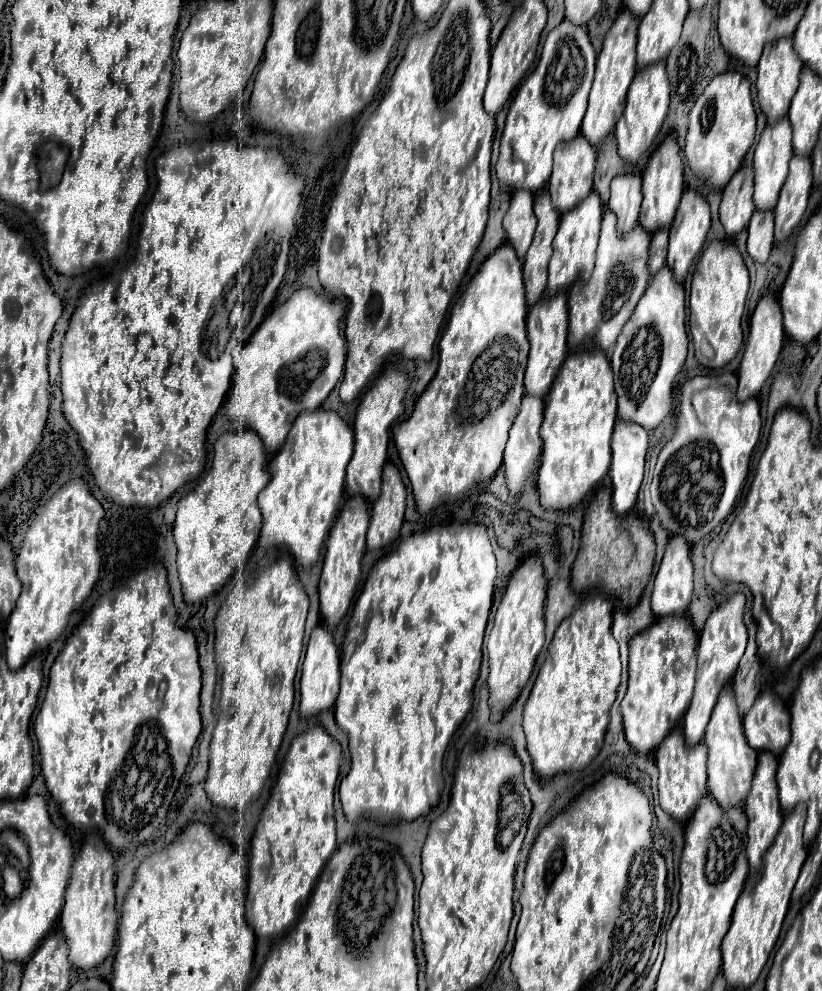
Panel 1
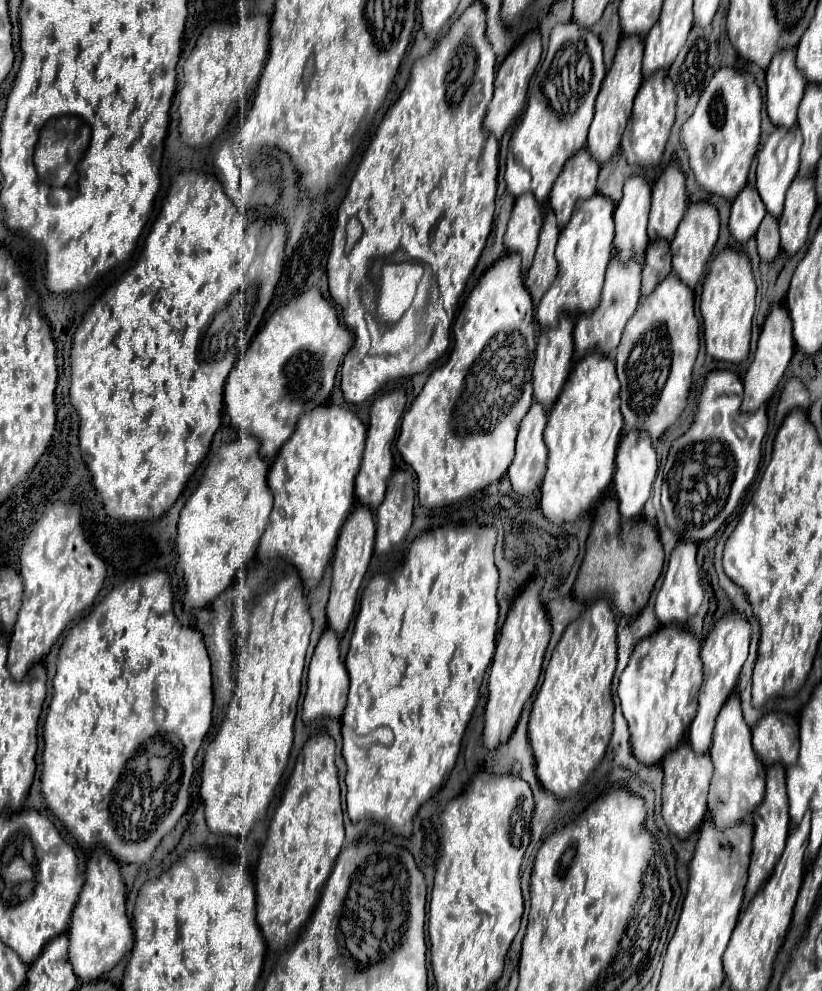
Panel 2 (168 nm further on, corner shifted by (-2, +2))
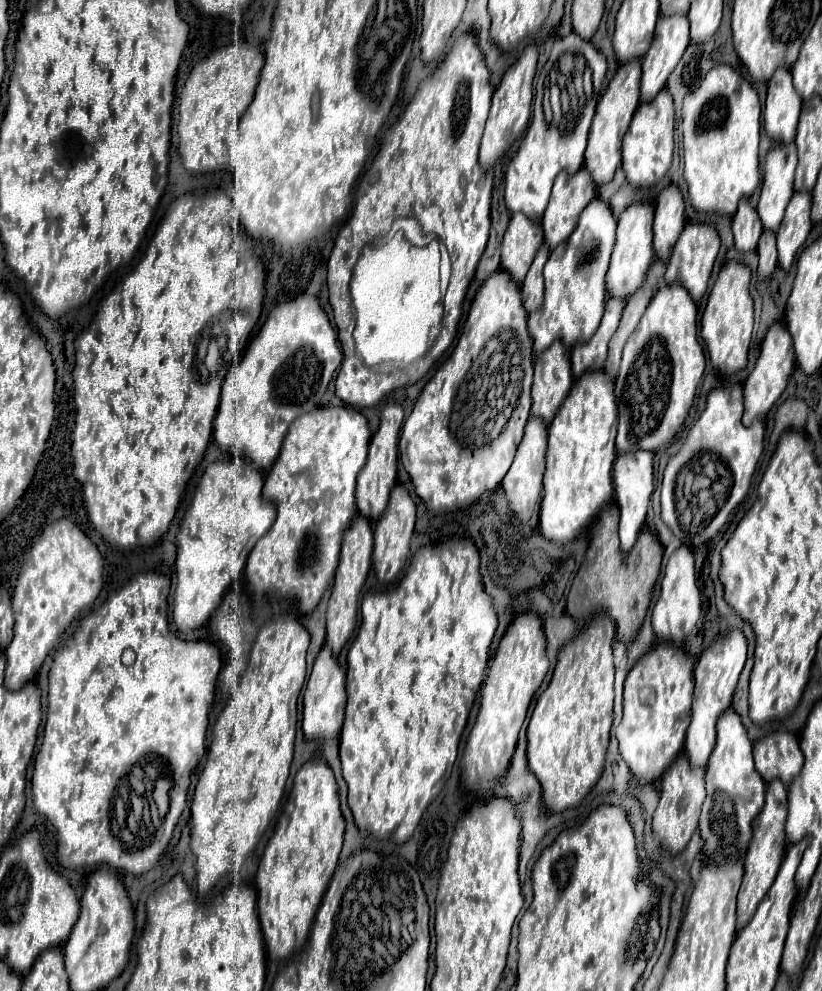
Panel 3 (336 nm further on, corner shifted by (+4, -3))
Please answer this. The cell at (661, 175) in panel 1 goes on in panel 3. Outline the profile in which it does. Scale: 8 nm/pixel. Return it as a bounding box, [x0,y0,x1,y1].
[653,185,685,261]

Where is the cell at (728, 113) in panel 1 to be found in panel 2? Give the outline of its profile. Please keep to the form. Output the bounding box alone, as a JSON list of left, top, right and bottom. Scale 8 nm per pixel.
[681,68,761,200]

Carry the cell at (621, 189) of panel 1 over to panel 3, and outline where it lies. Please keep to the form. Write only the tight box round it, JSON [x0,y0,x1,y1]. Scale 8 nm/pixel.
[607,201,655,297]

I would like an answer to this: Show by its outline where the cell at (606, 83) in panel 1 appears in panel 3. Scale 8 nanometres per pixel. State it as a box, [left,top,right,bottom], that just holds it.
[585,59,641,185]

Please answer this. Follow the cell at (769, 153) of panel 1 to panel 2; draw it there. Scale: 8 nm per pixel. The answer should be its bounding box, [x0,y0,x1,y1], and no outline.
[757,128,801,218]

